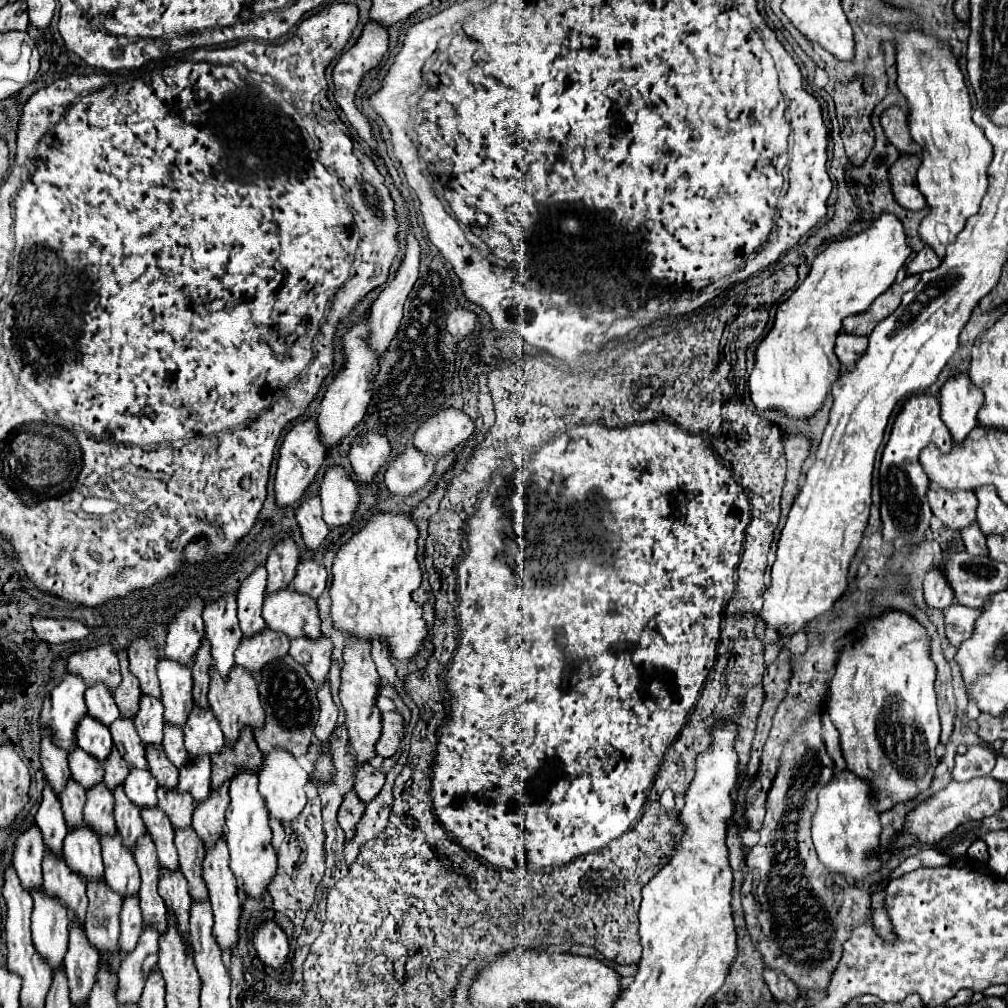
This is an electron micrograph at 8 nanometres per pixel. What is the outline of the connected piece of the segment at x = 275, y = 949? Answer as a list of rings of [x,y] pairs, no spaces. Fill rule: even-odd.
[[[274,920],[256,924],[252,944],[256,948],[258,958],[272,968],[282,970],[288,962],[288,938]]]

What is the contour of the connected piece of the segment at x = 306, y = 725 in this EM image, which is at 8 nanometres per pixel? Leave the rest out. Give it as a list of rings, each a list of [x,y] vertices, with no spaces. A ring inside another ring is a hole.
[[[284,656],[280,660],[274,660],[272,664],[266,664],[260,670],[260,682],[258,682],[258,690],[260,690],[260,702],[262,708],[266,712],[266,720],[262,728],[254,730],[254,738],[258,748],[268,754],[272,748],[282,746],[286,750],[290,750],[296,758],[304,756],[310,740],[312,740],[312,730],[316,724],[316,716],[318,716],[318,698],[316,698],[316,682],[308,676],[308,672],[304,672],[302,664],[296,664],[296,660],[292,660],[292,656]]]

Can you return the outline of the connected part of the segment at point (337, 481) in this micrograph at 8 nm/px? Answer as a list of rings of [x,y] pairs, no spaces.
[[[342,466],[326,468],[320,486],[320,498],[324,508],[324,522],[330,528],[350,524],[358,506],[358,488]]]

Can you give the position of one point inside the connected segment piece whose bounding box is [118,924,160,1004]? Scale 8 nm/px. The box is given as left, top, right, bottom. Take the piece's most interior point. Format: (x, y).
(134, 968)

